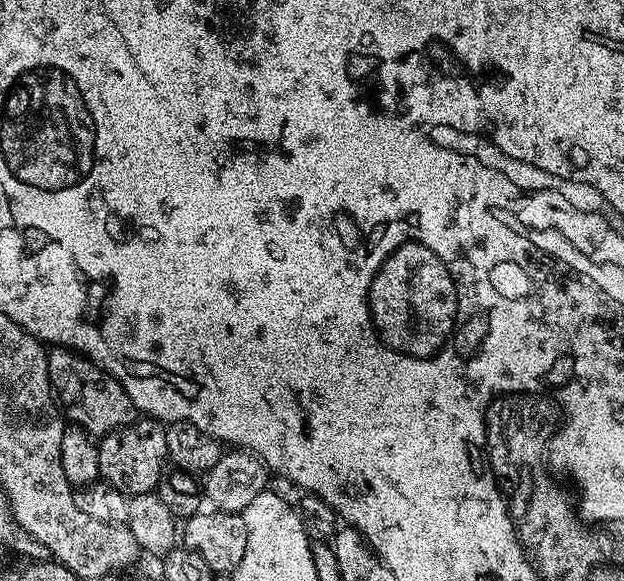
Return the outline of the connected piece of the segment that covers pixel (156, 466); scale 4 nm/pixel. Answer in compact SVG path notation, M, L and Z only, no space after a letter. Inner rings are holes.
M137 417L124 427L100 436L96 444L100 478L126 497L156 492L169 454L166 430L160 419Z

